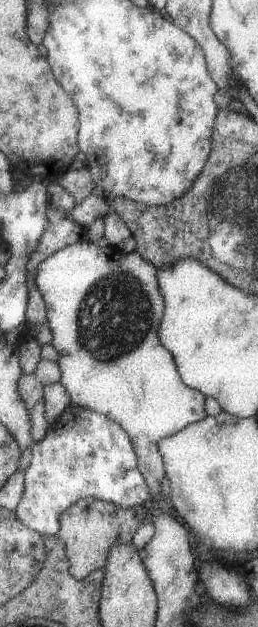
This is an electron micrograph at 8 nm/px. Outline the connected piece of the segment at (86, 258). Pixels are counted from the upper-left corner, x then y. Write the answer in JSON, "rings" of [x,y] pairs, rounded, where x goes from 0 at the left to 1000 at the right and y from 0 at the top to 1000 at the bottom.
{"rings":[[[306,384],[244,392],[240,397],[198,404],[194,408],[163,418],[140,440],[140,455],[167,470],[167,482],[178,483],[174,515],[190,522],[202,536],[194,549],[225,565],[217,579],[233,587],[229,608],[267,633],[271,644],[376,656],[415,667],[446,670],[446,673],[488,687],[531,724],[539,750],[547,750],[554,762],[562,762],[566,774],[578,777],[581,785],[597,785],[612,796],[624,797],[632,793],[609,789],[609,786],[616,772],[624,772],[624,764],[640,758],[640,745],[632,743],[628,726],[620,726],[612,719],[616,702],[636,695],[694,689],[694,684],[779,670],[798,662],[787,656],[795,630],[779,624],[729,617],[705,608],[702,598],[690,595],[686,587],[678,587],[678,581],[671,581],[674,571],[663,571],[663,565],[655,565],[655,561],[624,552],[628,547],[609,542],[609,520],[616,520],[616,514],[628,510],[636,475],[616,459],[605,431],[597,423],[570,418],[550,407],[531,405],[523,400],[481,404],[422,389],[384,394],[372,388],[353,388],[349,384]]]}

